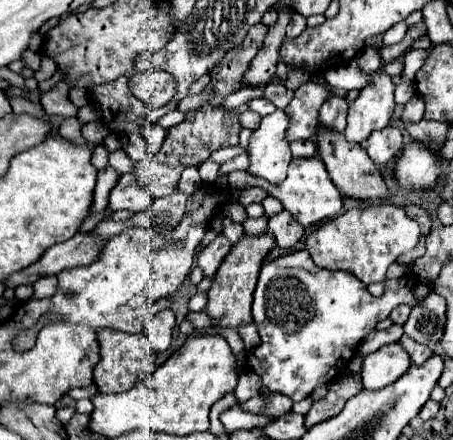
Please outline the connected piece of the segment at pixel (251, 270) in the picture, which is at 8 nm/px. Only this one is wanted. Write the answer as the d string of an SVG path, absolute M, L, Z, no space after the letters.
M262 233L258 237L242 237L226 255L222 265L216 271L216 279L208 289L208 305L206 313L212 321L212 327L240 327L252 323L252 293L256 287L256 277L266 253L274 247L274 237Z

